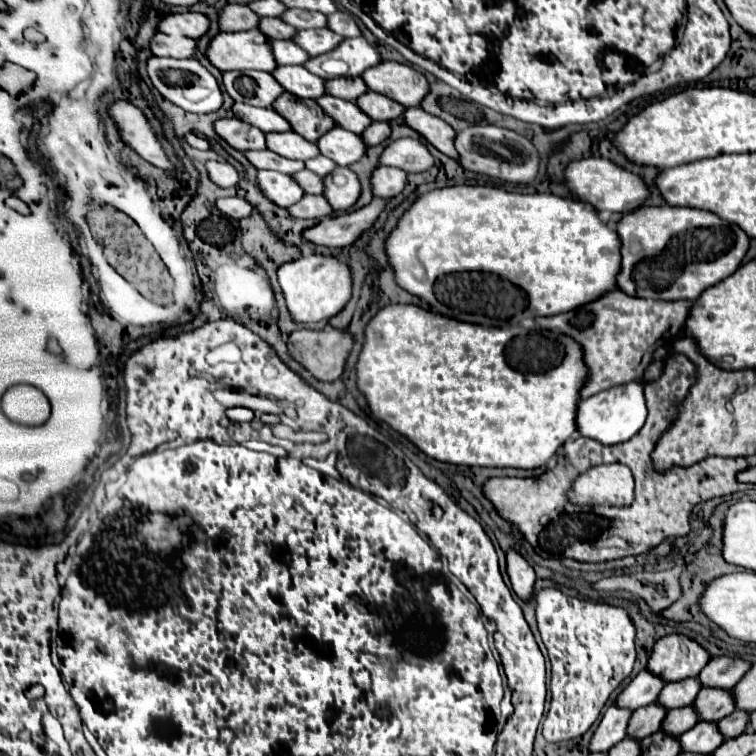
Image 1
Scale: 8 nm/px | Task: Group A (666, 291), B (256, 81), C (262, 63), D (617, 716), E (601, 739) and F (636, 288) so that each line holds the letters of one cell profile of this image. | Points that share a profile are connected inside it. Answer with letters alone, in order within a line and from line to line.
A F
B
C
D E

